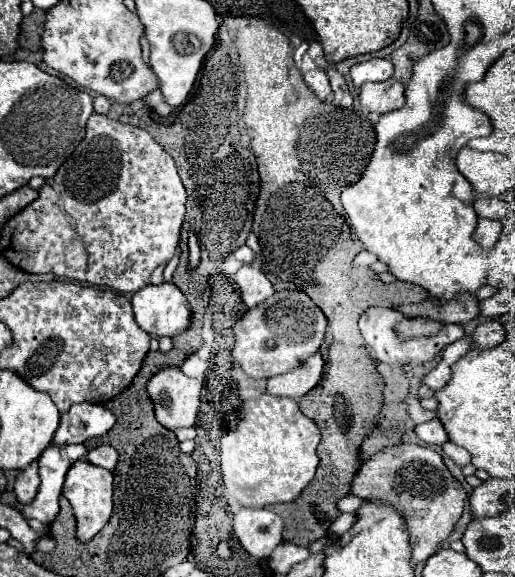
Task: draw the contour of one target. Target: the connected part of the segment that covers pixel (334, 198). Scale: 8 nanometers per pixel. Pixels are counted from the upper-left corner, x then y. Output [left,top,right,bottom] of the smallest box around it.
[214,16,426,546]

